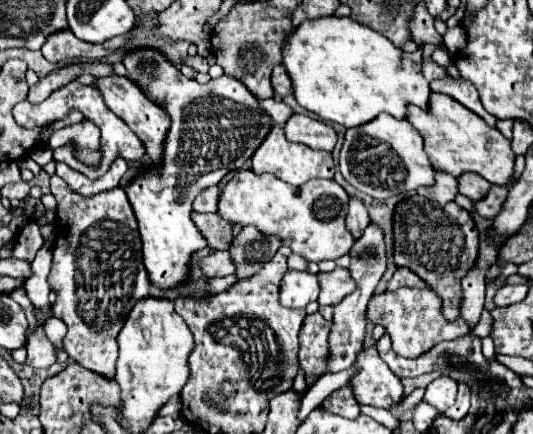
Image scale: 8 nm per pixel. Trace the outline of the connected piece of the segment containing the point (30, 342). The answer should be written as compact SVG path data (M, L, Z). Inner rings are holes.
M51 309L43 313L35 311L35 315L39 319L39 329L27 339L27 365L37 369L47 369L49 365L55 363L55 347L43 333L43 323L47 317L51 317Z

